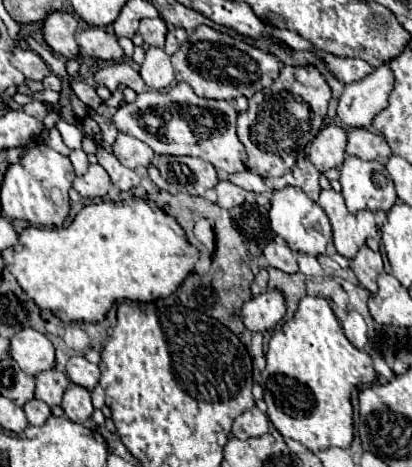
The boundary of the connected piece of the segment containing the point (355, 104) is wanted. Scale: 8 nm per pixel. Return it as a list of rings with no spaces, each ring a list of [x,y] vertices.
[[[389,62],[377,66],[367,78],[347,84],[339,98],[337,116],[351,128],[369,128],[375,114],[389,106],[395,76]]]

